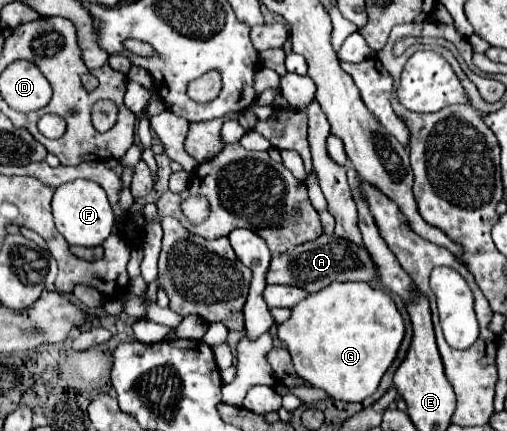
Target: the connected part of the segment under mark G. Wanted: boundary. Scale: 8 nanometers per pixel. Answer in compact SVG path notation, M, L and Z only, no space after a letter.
M343 282L299 302L291 318L279 324L277 336L289 350L295 372L303 380L323 388L335 400L361 402L377 390L381 376L395 360L405 336L405 324L387 292L367 282Z

